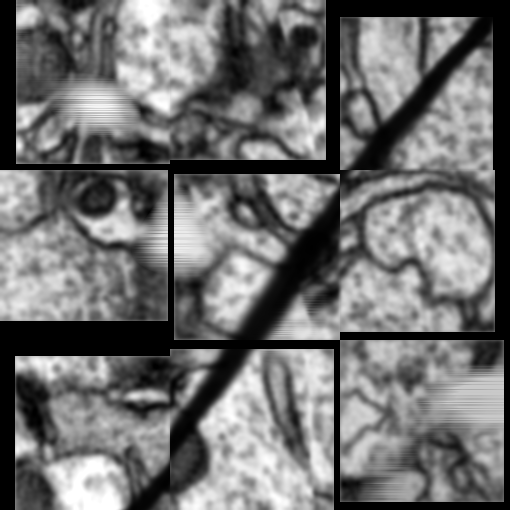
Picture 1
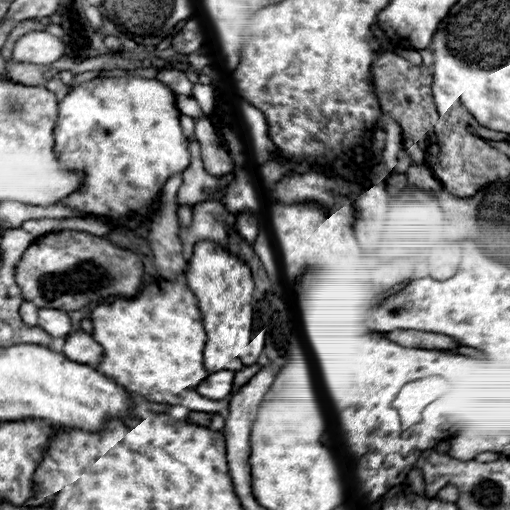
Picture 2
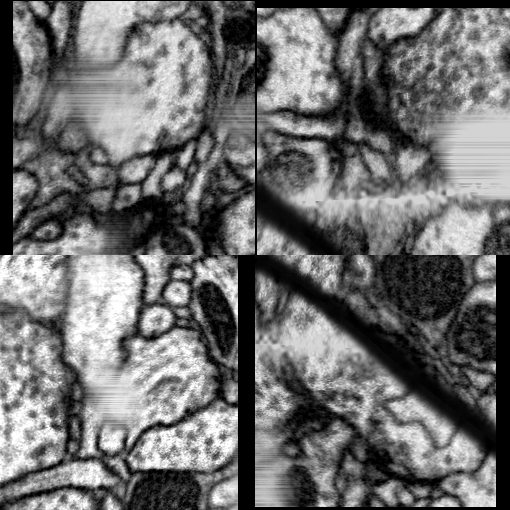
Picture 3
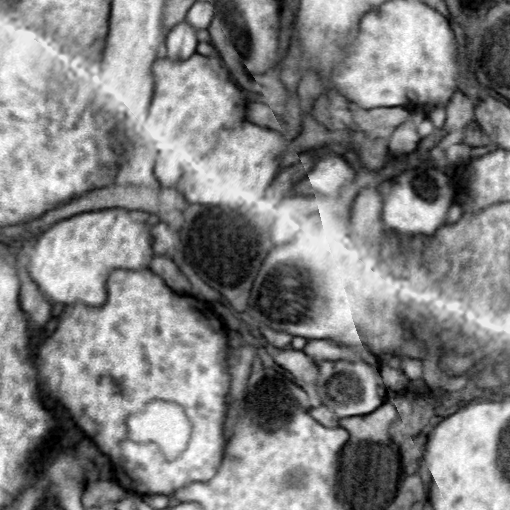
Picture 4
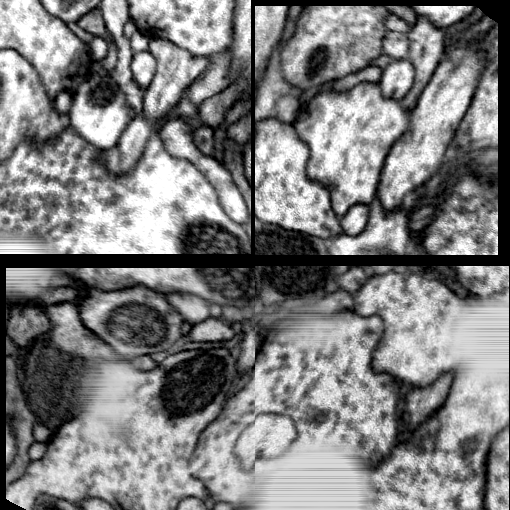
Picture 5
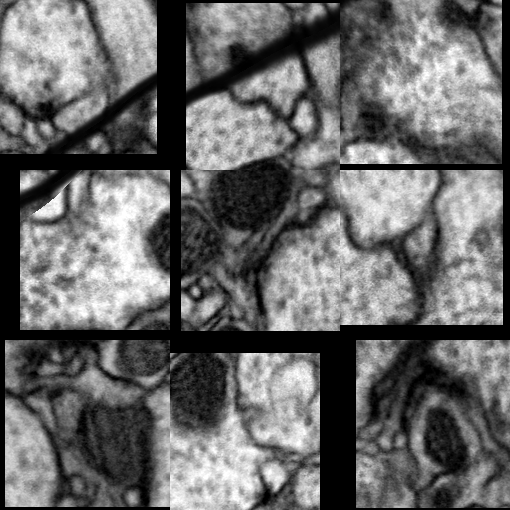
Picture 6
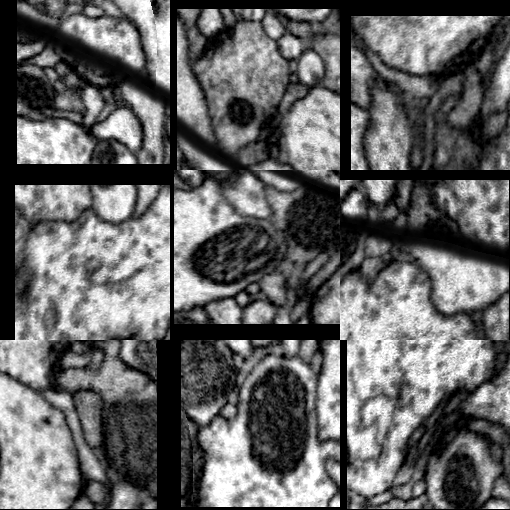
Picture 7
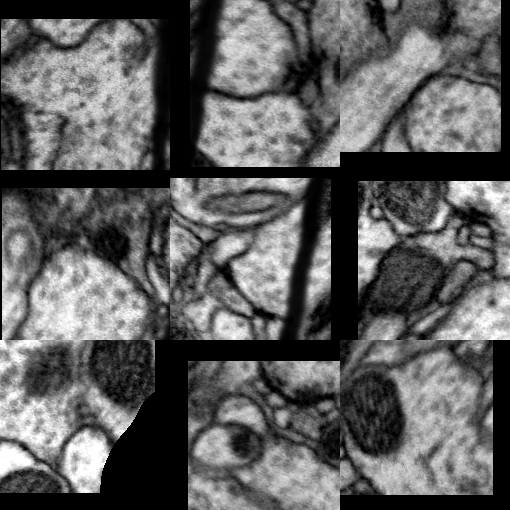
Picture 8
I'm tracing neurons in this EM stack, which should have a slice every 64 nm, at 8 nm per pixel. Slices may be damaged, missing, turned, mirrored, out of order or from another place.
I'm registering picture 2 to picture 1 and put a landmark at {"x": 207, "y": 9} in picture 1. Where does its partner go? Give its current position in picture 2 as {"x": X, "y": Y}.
{"x": 72, "y": 197}

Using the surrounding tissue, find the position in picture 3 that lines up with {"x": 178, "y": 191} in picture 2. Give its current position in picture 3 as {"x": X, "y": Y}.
{"x": 85, "y": 161}

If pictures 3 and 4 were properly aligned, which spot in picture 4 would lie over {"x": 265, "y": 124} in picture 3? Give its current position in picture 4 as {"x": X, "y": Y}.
{"x": 315, "y": 349}

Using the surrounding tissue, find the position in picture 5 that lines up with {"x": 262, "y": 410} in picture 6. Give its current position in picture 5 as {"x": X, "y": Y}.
{"x": 220, "y": 448}

